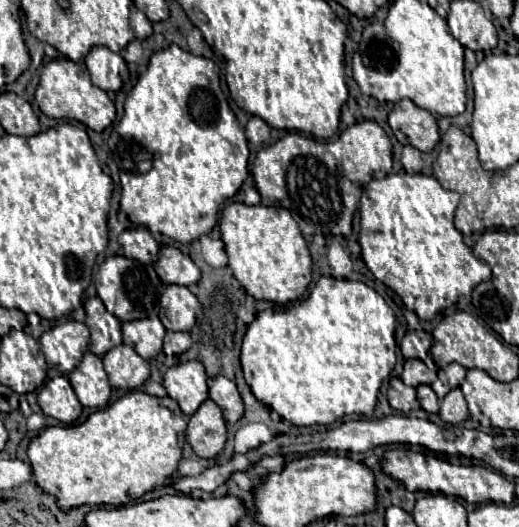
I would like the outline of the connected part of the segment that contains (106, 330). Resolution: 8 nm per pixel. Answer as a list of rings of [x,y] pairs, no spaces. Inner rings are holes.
[[[100,297],[88,299],[84,303],[84,309],[86,309],[86,325],[92,335],[88,349],[94,355],[102,357],[108,349],[122,343],[122,324],[112,313],[108,313]]]

